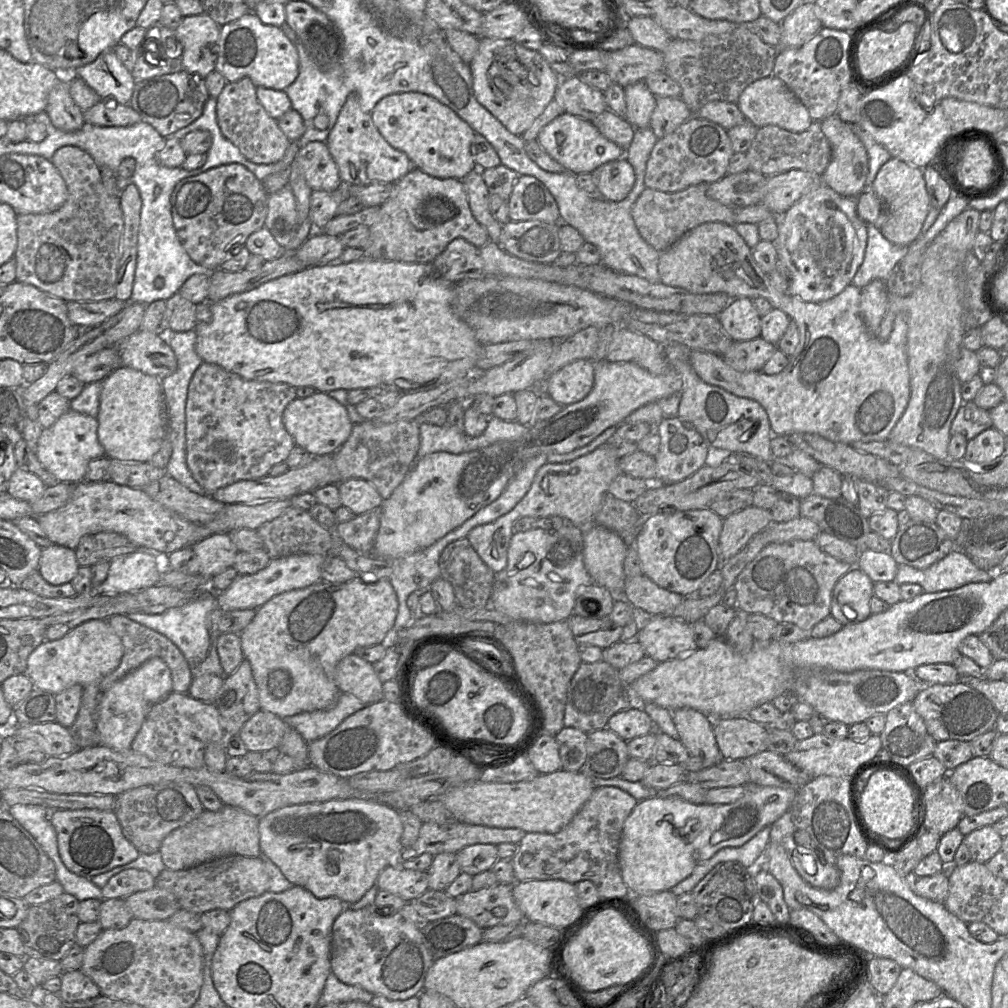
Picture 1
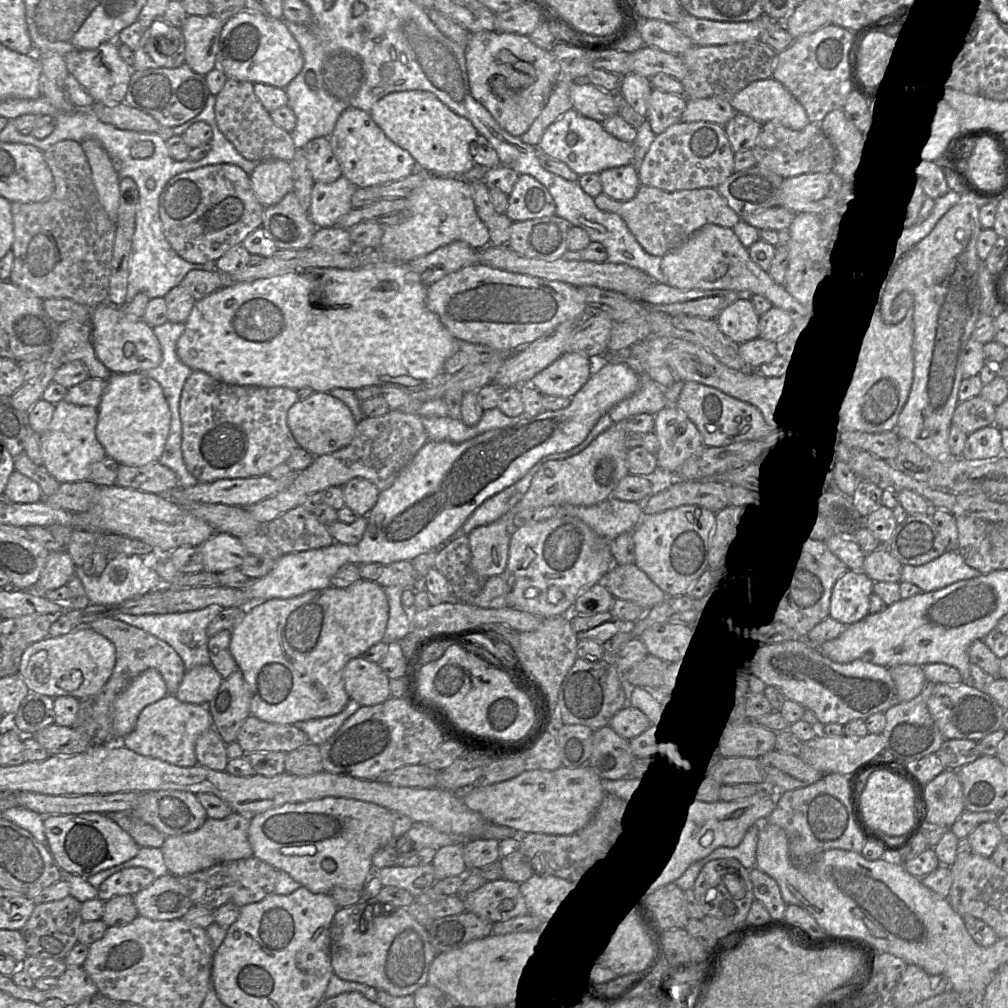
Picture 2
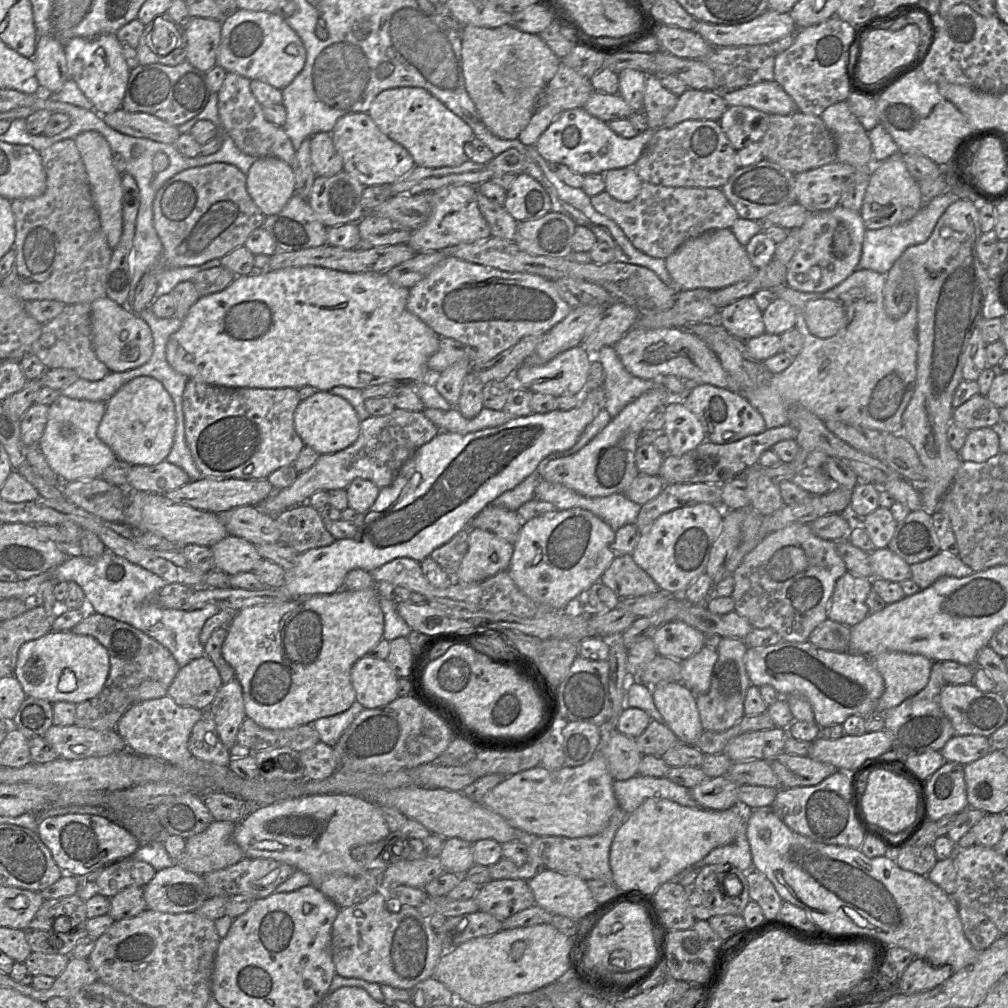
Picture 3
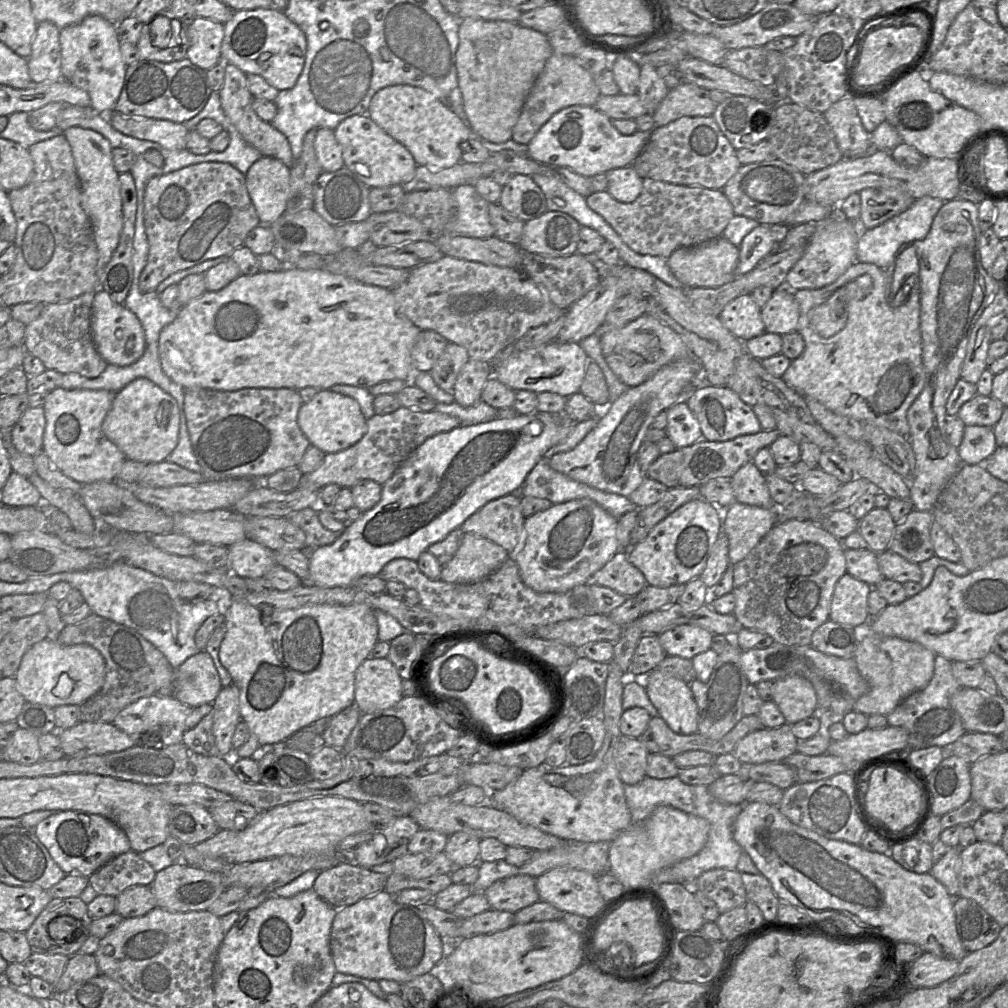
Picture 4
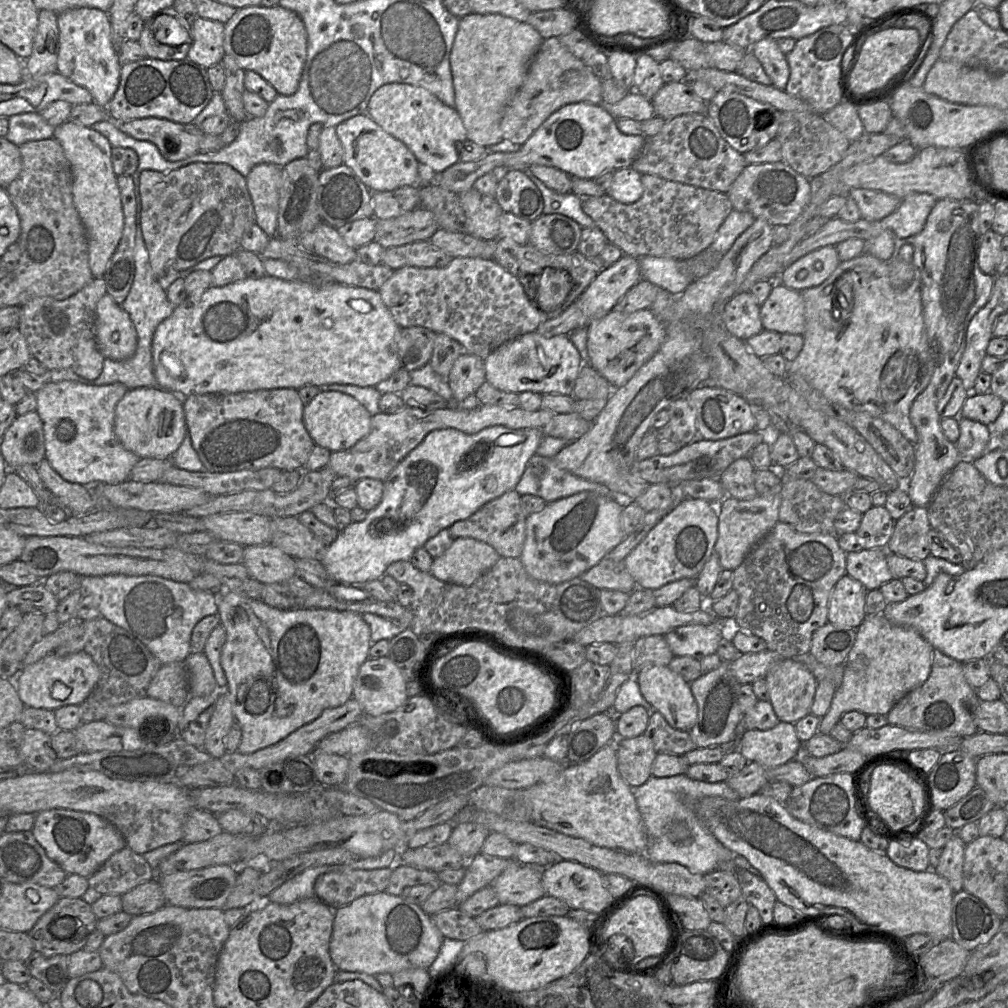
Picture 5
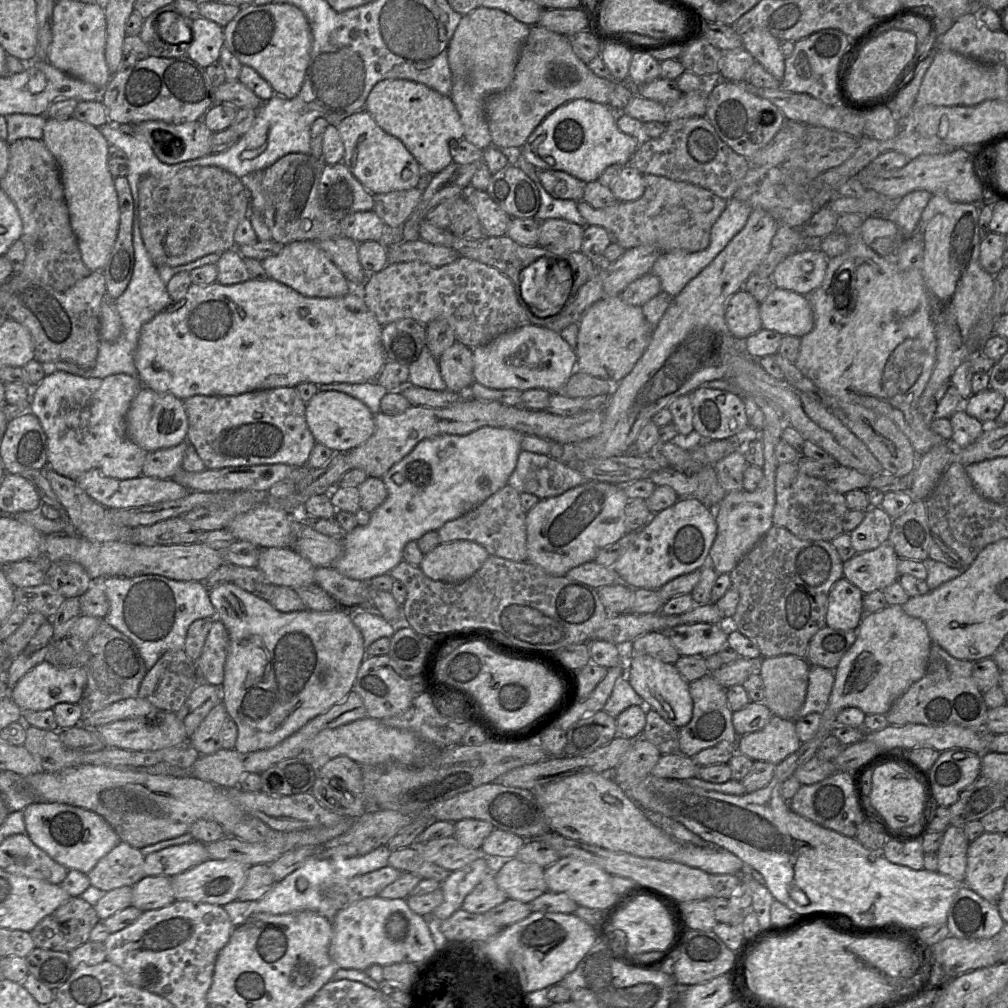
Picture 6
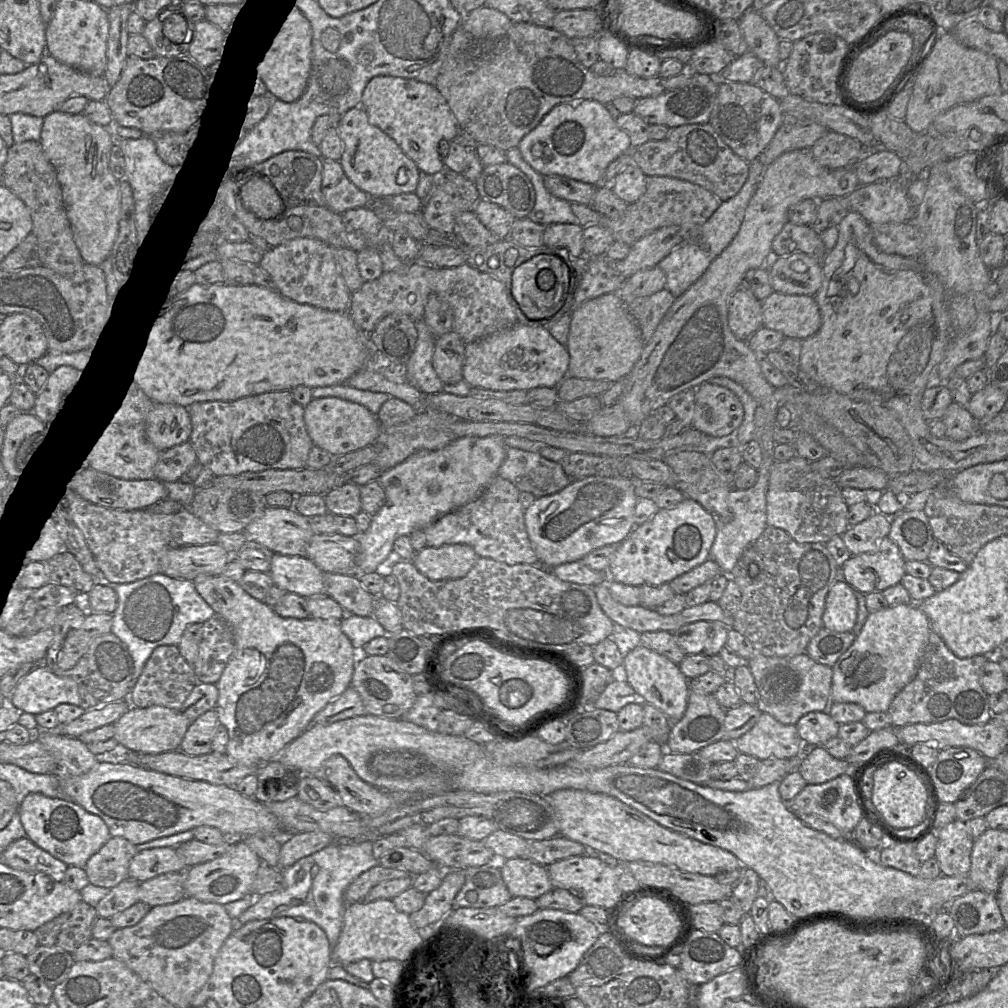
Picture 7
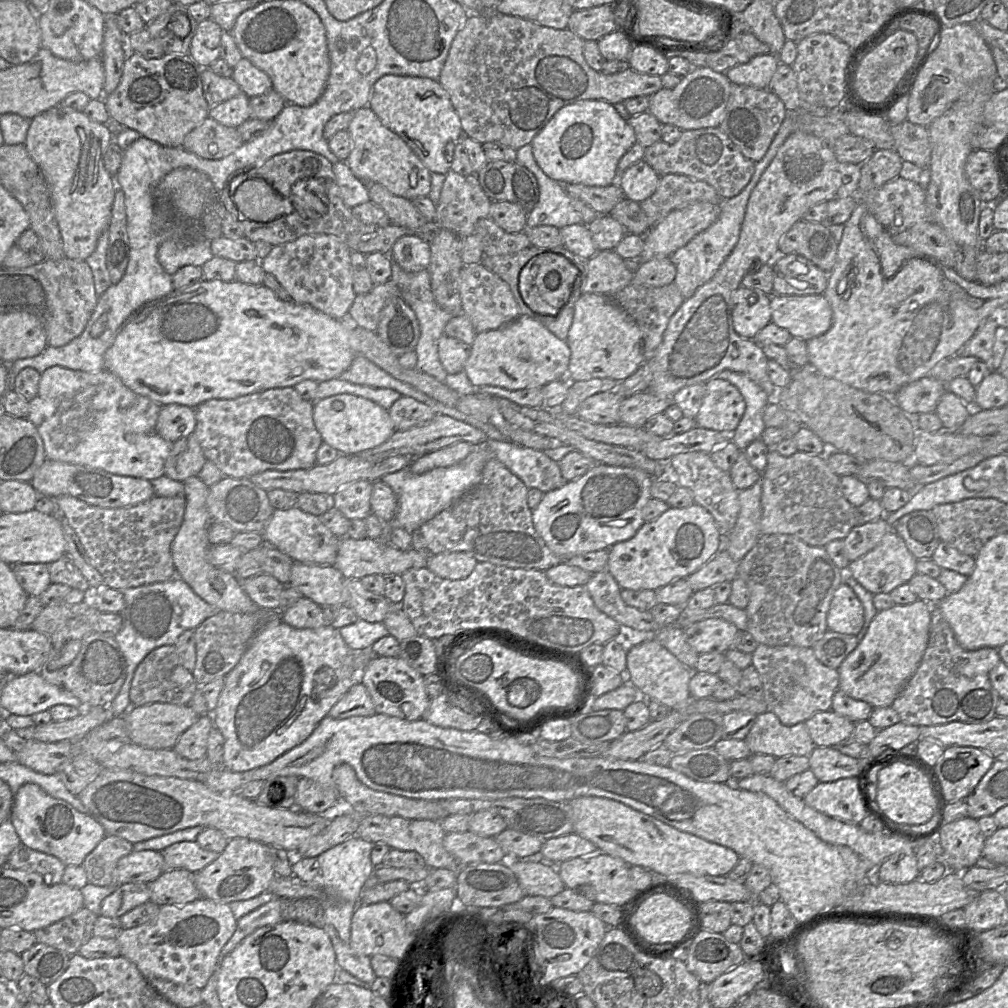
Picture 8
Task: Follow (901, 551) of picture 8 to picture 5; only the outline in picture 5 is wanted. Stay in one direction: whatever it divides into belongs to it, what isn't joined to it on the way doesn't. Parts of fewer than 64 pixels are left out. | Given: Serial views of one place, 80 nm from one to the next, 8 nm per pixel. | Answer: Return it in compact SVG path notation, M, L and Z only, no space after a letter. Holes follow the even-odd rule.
M863 549L846 555L846 574L859 581L868 591L877 590L891 581L886 549Z

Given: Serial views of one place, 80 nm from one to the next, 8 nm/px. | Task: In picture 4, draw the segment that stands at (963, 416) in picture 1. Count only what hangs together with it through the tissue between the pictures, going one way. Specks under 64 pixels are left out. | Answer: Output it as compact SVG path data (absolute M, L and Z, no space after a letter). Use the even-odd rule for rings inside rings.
M976 394L959 409L958 417L965 426L993 427L1001 418L1004 405L991 395Z

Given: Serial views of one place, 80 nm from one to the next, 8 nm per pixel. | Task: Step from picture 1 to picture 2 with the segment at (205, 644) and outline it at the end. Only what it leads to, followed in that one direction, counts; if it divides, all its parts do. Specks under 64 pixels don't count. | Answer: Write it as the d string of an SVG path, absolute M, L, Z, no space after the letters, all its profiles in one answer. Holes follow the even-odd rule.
M212 604L200 610L181 613L142 615L116 613L116 615L113 615L113 617L140 628L168 643L175 649L183 660L187 672L197 665L211 664L208 650L209 637L207 636L207 627L222 609L223 608L221 606Z

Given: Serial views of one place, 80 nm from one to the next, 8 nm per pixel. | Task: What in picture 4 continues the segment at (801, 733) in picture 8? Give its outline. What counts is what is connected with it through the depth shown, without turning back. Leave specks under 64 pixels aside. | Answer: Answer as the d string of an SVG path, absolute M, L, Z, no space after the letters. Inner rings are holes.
M785 723L777 728L762 728L744 736L732 754L743 764L782 762L797 752L798 739Z

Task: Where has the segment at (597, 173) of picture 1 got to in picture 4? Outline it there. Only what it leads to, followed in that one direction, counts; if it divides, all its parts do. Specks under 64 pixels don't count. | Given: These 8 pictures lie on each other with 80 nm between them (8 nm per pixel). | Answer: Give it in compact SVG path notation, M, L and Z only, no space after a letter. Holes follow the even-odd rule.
M632 165L615 168L606 173L609 194L619 202L635 201L642 191L642 178Z

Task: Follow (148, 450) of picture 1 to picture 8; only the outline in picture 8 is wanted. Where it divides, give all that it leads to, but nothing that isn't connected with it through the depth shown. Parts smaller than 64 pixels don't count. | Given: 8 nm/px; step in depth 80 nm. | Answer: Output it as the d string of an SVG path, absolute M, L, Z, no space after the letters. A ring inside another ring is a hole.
M169 404L161 406L156 422L157 433L166 441L174 443L190 435L196 425L194 409Z

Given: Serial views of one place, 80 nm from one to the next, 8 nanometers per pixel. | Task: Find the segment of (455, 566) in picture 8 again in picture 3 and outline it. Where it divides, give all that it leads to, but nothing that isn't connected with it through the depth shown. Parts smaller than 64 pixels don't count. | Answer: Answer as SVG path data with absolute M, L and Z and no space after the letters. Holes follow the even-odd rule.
M479 528L469 529L468 551L454 581L477 583L508 570L514 545L496 534Z

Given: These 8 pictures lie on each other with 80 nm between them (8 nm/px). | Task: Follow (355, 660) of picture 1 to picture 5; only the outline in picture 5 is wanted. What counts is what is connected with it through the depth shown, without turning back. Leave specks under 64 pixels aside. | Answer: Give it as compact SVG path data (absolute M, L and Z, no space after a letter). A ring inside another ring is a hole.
M389 658L367 659L354 682L353 697L365 715L380 716L400 708L409 698L407 680Z

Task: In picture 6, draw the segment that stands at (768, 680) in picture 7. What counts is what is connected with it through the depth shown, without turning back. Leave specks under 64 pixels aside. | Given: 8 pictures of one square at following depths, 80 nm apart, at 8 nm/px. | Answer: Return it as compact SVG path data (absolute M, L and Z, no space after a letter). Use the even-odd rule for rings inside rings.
M810 665L806 699L797 712L795 720L810 713L822 714L827 706L835 681L834 671L816 665Z

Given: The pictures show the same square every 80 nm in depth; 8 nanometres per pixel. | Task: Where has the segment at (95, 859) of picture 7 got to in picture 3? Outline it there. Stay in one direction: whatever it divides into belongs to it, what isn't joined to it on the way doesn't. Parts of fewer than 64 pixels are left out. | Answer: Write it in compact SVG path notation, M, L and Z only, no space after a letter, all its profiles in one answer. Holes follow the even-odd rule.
M132 857L124 858L104 867L95 881L97 894L112 898L130 886L145 887L156 870L147 862Z

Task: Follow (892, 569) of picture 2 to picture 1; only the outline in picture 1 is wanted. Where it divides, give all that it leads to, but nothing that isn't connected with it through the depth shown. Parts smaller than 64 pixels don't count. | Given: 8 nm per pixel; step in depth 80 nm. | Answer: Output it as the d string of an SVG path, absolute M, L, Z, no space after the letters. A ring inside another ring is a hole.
M868 548L861 549L856 567L874 583L894 581L898 571L898 563L890 553L876 552Z

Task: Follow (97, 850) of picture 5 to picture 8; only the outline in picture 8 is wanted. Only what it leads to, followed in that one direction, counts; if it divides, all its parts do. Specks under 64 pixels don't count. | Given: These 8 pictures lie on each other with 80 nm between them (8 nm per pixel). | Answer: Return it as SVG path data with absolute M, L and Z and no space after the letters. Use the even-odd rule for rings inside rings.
M33 783L22 785L15 794L12 824L23 844L53 855L67 865L82 865L86 856L106 836L103 826L91 815L75 809L68 802L47 794Z

